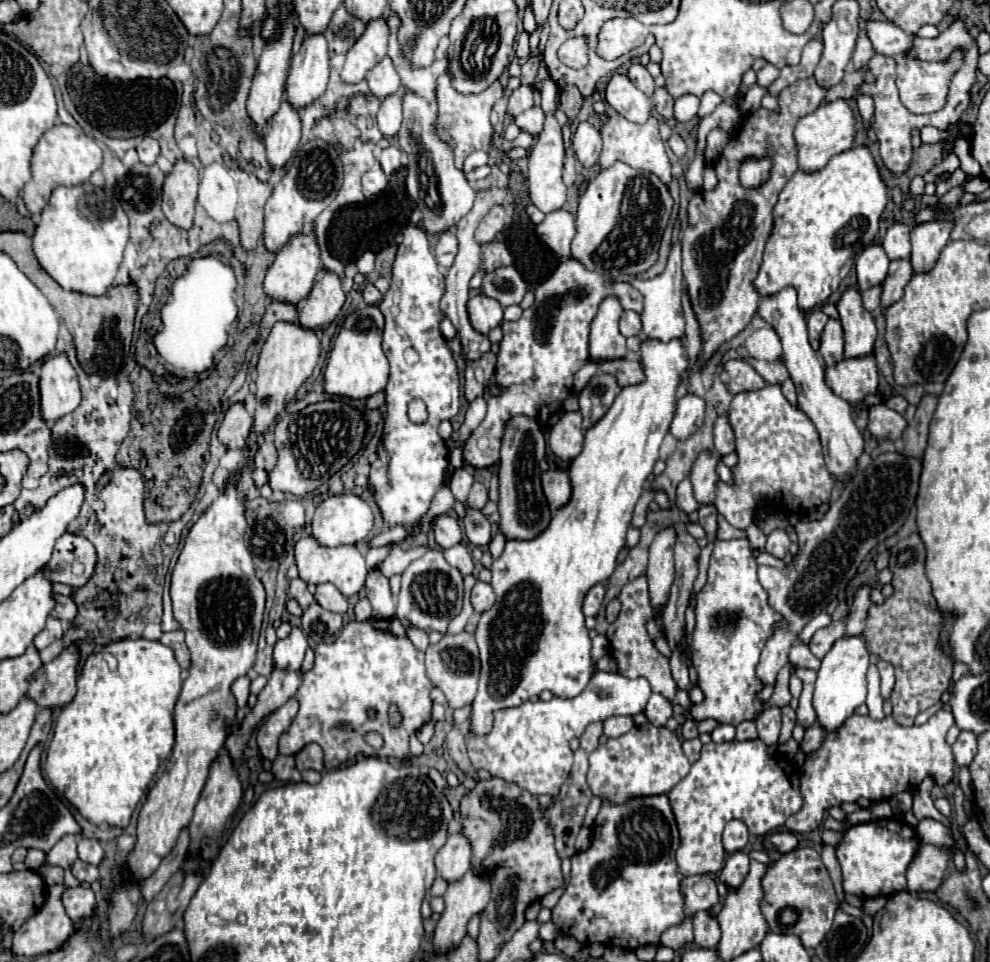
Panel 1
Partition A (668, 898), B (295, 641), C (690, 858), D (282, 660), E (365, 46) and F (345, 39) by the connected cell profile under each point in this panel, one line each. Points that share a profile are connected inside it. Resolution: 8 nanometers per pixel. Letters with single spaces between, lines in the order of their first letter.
A
B D
C
E
F

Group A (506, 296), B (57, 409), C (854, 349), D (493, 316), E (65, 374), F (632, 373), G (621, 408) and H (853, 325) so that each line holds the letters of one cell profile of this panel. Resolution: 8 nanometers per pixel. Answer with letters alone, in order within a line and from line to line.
A
B E
C H
D
F
G

